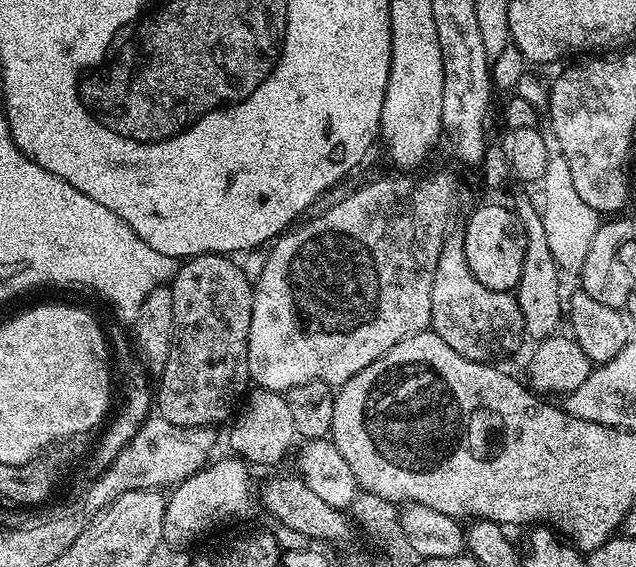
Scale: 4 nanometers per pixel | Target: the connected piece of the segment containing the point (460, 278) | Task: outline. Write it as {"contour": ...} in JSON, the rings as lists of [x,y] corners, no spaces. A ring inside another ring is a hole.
{"contour":[[[460,232],[449,233],[442,244],[430,292],[430,316],[430,329],[442,336],[458,356],[469,358],[471,362],[491,363],[495,354],[514,349],[525,333],[523,314],[515,293],[486,288],[486,284],[470,272],[470,264],[466,264],[464,235]]]}

